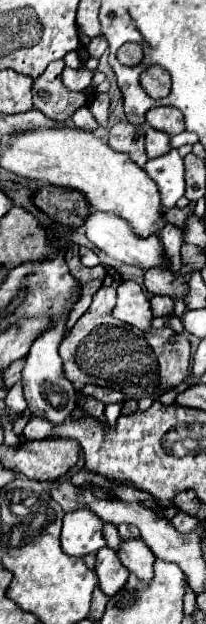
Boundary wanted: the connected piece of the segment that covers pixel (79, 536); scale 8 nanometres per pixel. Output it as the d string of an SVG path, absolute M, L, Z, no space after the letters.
M87 509L65 513L61 547L67 555L75 555L75 557L83 557L87 553L107 547L101 519L97 519L97 515L93 515Z

